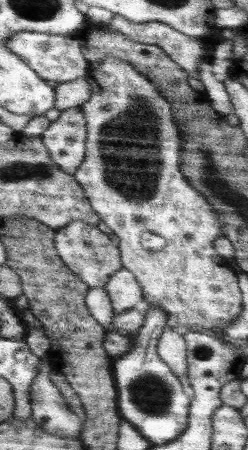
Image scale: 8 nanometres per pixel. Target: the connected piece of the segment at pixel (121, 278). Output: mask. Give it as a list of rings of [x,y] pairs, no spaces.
[[[122,267],[110,276],[104,289],[110,297],[114,314],[143,306],[144,295],[133,273]]]

